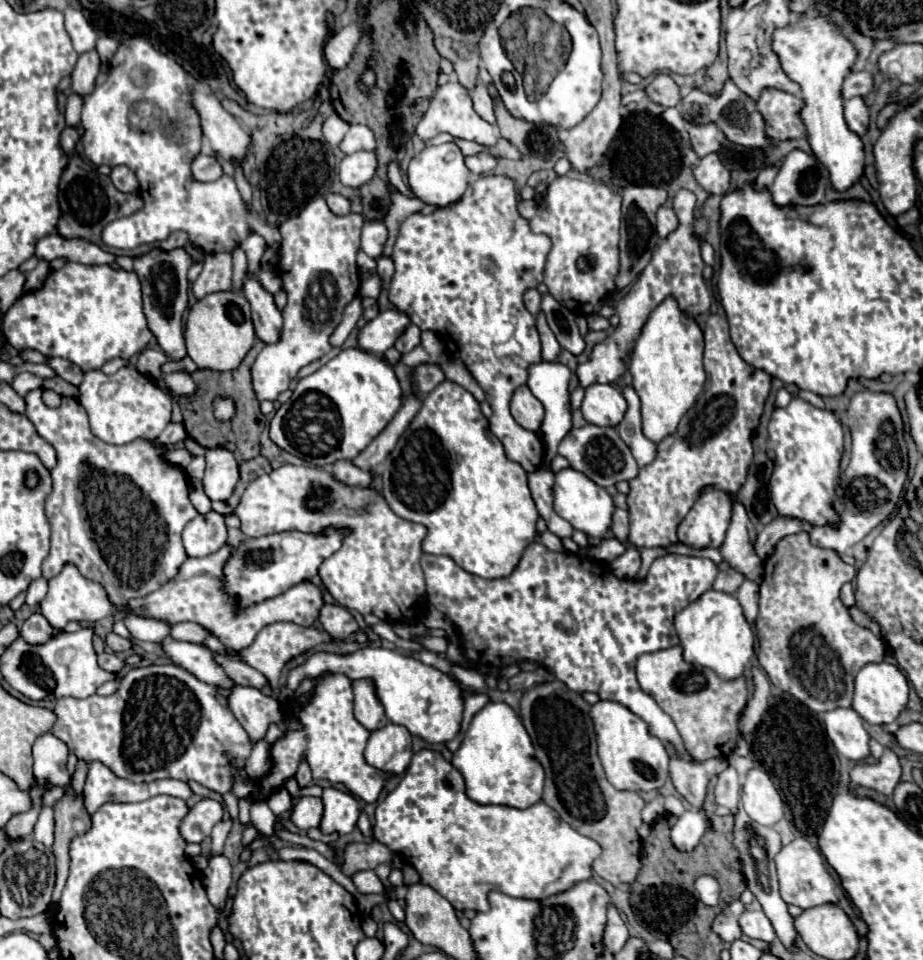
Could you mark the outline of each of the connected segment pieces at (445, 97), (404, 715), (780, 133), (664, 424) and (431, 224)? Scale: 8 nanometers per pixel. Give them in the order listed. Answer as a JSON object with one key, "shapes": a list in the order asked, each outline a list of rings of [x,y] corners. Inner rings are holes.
{"shapes":[[[[447,82],[443,86],[439,86],[435,90],[435,96],[431,98],[431,104],[429,104],[423,120],[417,124],[417,136],[423,138],[423,140],[435,138],[441,132],[449,132],[449,134],[453,134],[457,138],[465,138],[465,140],[475,140],[475,142],[479,142],[483,146],[489,146],[489,148],[497,142],[497,136],[493,132],[493,126],[489,122],[485,122],[473,110],[469,92],[459,82]]],[[[371,646],[359,648],[351,654],[315,652],[303,664],[289,670],[285,685],[291,690],[296,690],[303,679],[317,678],[325,672],[339,672],[351,680],[371,680],[375,696],[381,702],[387,720],[405,726],[411,734],[421,736],[429,744],[449,742],[459,732],[463,714],[461,688],[453,678],[431,666],[425,666],[421,660],[413,656],[399,654],[397,650]]],[[[765,88],[757,100],[757,108],[767,122],[767,136],[775,142],[803,138],[805,126],[799,118],[801,106],[803,102],[799,96],[791,96],[775,88]]],[[[673,298],[661,302],[649,316],[631,352],[629,372],[641,398],[643,432],[655,444],[677,430],[681,416],[695,404],[705,384],[703,332],[697,322],[679,310]]],[[[479,176],[471,182],[471,188],[467,188],[457,206],[441,208],[427,216],[415,212],[405,218],[399,226],[399,238],[395,240],[391,252],[395,264],[395,276],[389,286],[391,304],[409,314],[411,322],[421,330],[439,330],[437,334],[445,340],[449,354],[465,362],[467,370],[479,382],[487,402],[493,408],[489,430],[501,440],[505,454],[519,462],[527,472],[535,472],[541,466],[545,448],[535,432],[521,428],[513,420],[509,402],[515,388],[527,382],[527,366],[541,362],[541,344],[535,328],[535,316],[525,308],[523,294],[529,288],[537,288],[537,284],[543,280],[543,266],[549,250],[551,240],[543,234],[533,234],[529,222],[519,216],[513,182],[505,176]],[[511,336],[515,336],[521,344],[521,352],[507,358],[495,356],[493,346],[509,340]]]]}

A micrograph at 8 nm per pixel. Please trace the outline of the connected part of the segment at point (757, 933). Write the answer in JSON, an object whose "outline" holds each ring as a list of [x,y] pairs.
{"outline":[[[747,910],[743,912],[743,916],[739,918],[739,926],[743,930],[745,936],[749,938],[759,938],[765,942],[773,942],[777,938],[771,920],[765,916],[763,910]]]}

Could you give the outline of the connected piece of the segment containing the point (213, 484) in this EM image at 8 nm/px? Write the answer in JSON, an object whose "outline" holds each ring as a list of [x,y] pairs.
{"outline":[[[209,448],[207,454],[207,468],[203,476],[203,490],[209,500],[229,500],[233,488],[239,480],[239,466],[233,454],[225,448]]]}

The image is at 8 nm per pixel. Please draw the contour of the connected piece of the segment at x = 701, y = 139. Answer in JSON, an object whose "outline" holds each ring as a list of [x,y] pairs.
{"outline":[[[691,124],[689,136],[697,156],[707,156],[709,152],[719,152],[719,128],[715,124]]]}

